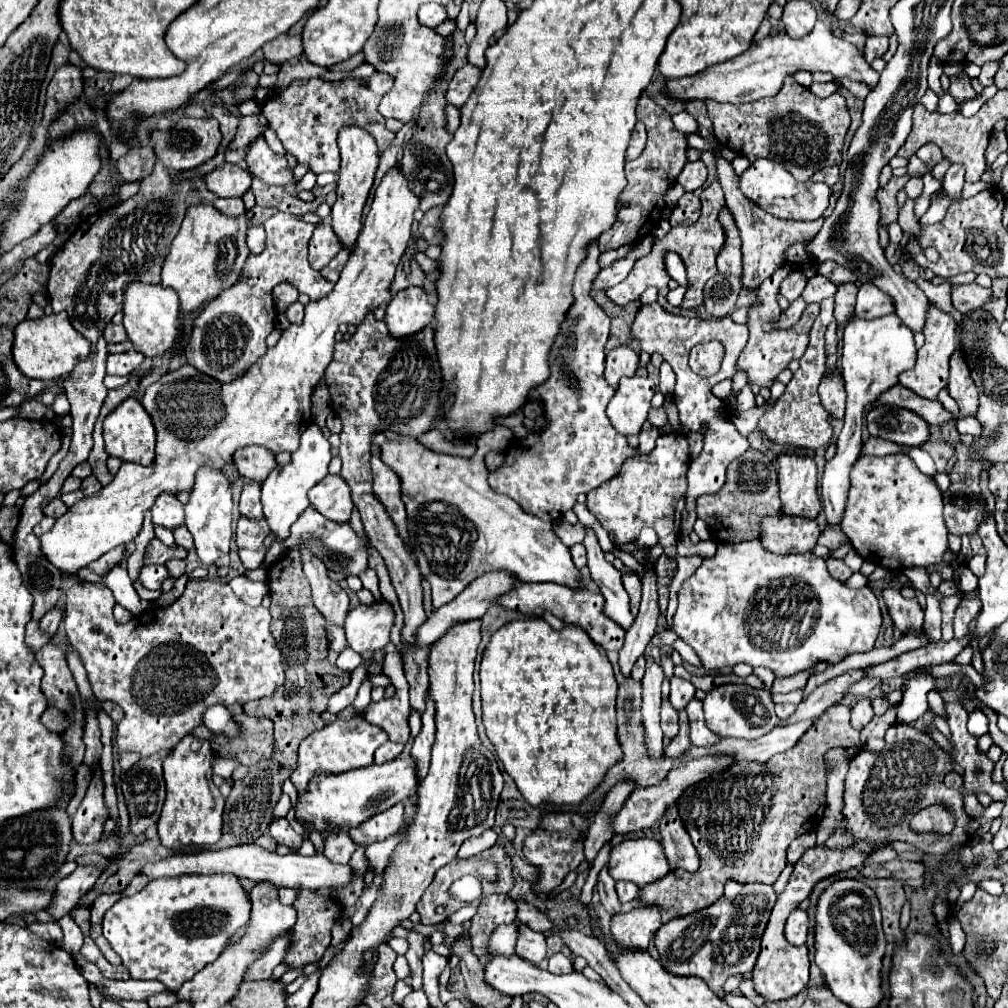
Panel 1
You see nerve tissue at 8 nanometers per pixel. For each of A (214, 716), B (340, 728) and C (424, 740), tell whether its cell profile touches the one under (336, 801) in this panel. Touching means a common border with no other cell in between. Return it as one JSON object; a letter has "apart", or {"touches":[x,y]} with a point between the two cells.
{"A":"apart","B":{"touches":[333,772]},"C":{"touches":[414,768]}}

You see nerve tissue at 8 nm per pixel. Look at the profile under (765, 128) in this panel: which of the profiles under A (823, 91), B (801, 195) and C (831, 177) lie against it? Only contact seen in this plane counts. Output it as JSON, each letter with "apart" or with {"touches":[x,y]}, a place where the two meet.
{"A":{"touches":[821,97]},"B":{"touches":[783,166]},"C":{"touches":[822,169]}}

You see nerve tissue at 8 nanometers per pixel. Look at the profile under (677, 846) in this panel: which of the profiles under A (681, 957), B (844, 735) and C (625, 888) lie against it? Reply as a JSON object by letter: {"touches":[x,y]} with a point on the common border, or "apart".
{"A":"apart","B":{"touches":[691,842]},"C":"apart"}

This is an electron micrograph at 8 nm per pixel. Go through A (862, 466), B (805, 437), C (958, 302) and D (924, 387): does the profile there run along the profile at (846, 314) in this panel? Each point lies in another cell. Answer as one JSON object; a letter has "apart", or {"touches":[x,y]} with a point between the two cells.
{"A":"apart","B":{"touches":[833,309]},"C":"apart","D":"apart"}

